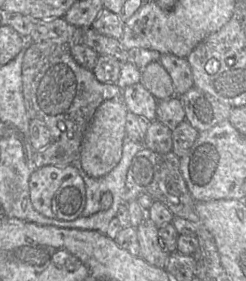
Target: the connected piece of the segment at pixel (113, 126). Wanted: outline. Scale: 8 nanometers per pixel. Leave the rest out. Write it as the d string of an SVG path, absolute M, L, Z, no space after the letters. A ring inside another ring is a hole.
M122 97L106 100L97 108L79 152L82 166L90 176L95 178L103 177L121 162L126 138L127 114L128 108Z

